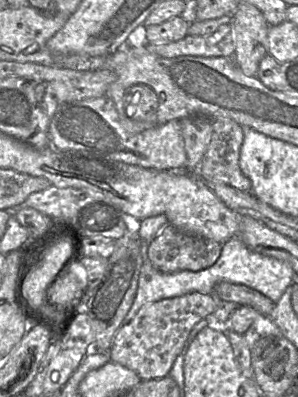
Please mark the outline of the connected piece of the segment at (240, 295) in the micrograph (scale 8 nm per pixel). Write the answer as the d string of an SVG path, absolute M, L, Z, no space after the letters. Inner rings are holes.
M220 282L215 286L213 294L220 301L247 305L265 316L269 316L275 307L275 303L270 298L241 284Z

